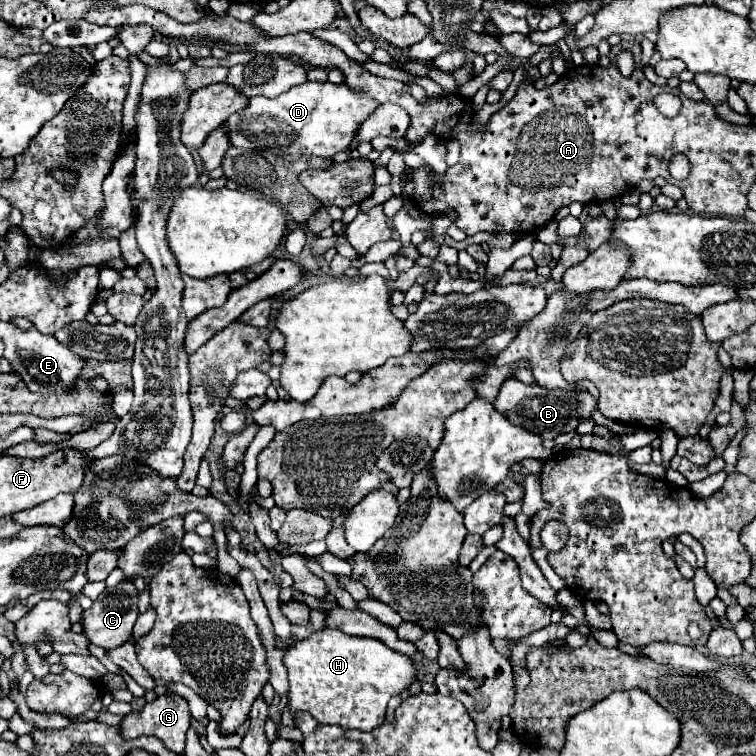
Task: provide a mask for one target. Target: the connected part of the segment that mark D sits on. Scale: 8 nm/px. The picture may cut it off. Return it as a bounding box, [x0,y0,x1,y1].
[223,82,379,158]

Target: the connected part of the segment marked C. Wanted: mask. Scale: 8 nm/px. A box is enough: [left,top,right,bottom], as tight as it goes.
[83,582,139,650]

